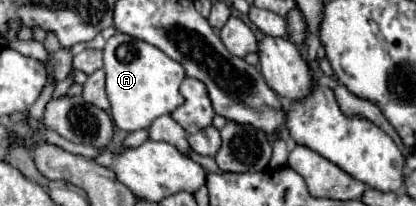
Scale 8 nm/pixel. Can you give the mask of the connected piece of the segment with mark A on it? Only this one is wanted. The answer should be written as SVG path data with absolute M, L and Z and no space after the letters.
M116 33L104 47L104 71L106 71L106 95L112 105L112 119L116 127L124 131L148 129L154 119L170 115L184 103L180 83L186 77L184 67L162 53L158 47L134 39L126 33Z

